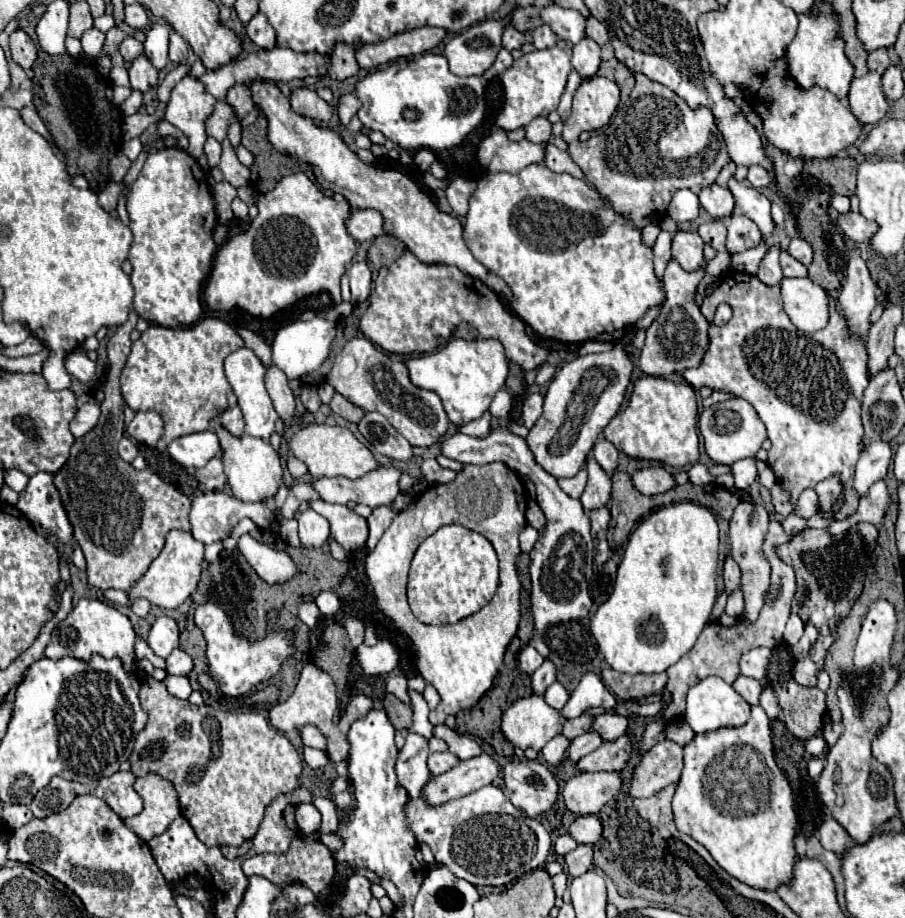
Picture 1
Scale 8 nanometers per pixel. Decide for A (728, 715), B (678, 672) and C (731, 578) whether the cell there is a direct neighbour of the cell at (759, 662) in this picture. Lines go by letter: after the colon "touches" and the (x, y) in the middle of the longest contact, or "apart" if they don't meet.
A: apart
B: touches (747, 650)
C: apart

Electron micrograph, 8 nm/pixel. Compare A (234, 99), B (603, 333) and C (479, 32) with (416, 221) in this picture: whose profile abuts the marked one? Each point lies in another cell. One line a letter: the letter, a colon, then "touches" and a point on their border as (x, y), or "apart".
A: touches (250, 95)
B: touches (485, 266)
C: apart

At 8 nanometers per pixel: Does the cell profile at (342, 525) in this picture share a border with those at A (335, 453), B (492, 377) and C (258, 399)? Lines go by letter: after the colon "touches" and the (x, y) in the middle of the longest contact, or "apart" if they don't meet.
A: apart
B: apart
C: apart

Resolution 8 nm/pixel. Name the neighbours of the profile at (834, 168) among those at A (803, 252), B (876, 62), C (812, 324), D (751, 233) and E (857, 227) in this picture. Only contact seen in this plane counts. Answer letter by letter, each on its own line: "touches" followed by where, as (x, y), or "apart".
A: touches (811, 247)
B: apart
C: touches (817, 284)
D: apart
E: touches (840, 230)

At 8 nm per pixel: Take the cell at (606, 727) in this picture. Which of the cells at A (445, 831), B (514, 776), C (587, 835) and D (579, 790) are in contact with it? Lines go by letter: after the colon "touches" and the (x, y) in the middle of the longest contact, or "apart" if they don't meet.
A: apart
B: apart
C: apart
D: apart

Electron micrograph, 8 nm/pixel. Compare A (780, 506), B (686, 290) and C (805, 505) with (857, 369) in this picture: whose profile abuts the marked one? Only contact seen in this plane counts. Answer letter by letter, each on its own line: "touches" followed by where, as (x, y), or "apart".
A: touches (788, 493)
B: touches (707, 342)
C: touches (802, 493)

